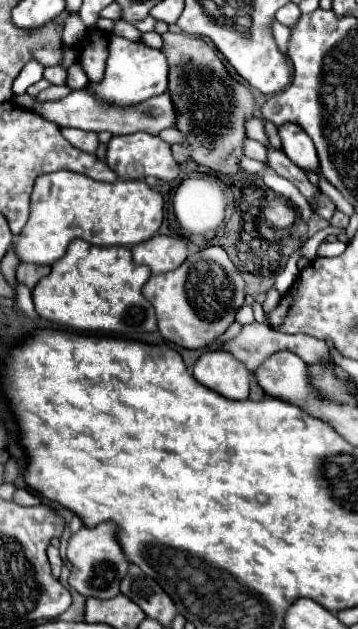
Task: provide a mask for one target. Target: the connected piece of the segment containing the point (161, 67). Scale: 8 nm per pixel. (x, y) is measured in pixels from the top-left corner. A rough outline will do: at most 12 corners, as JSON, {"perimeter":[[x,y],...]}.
{"perimeter":[[110,35],[106,103],[142,103],[168,89],[166,55]]}

